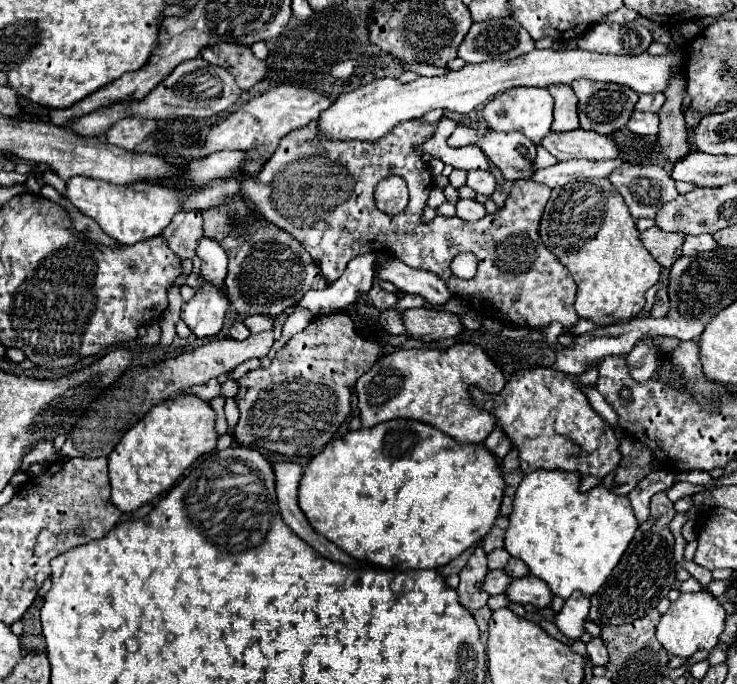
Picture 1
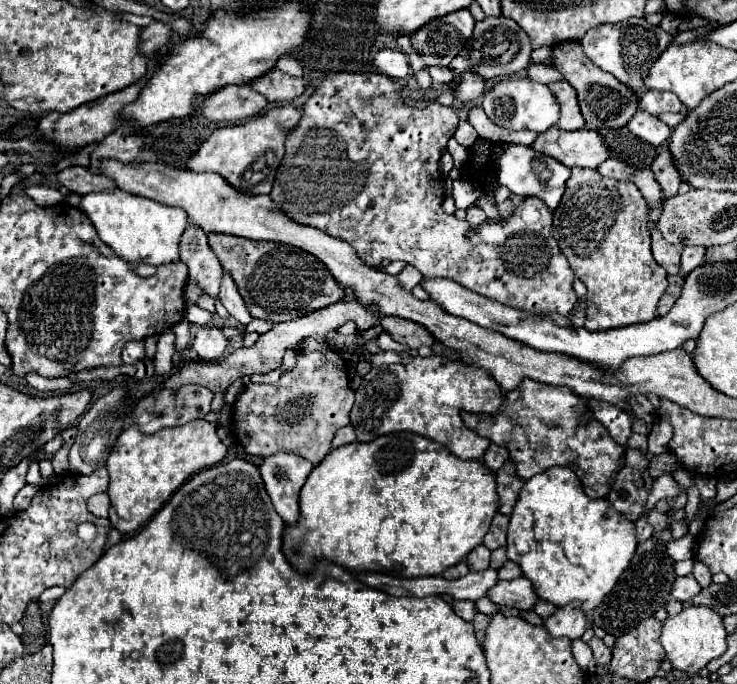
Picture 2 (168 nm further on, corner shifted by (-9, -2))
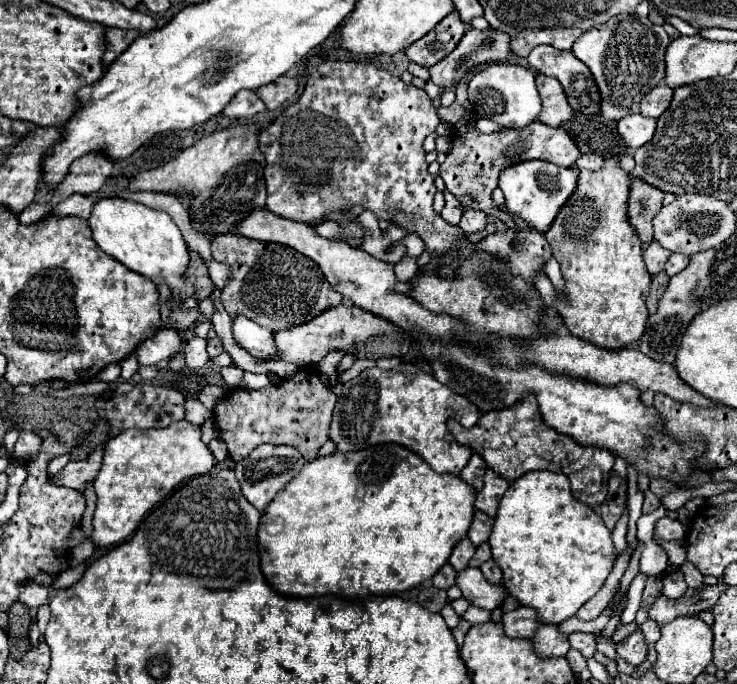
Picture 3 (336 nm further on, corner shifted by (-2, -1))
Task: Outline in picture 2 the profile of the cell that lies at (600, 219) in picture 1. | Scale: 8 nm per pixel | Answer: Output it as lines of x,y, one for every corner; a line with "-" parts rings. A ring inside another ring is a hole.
571,169
567,191
553,213
553,237
567,257
575,275
587,285
587,319
585,329
619,329
633,323
647,323
657,317
657,301
667,289
667,273
651,255
649,207
641,191
631,181
601,177
597,169

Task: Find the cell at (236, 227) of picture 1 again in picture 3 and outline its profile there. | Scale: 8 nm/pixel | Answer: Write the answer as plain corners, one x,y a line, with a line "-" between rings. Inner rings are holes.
220,234
212,240
212,256
216,262
230,266
230,278
222,290
226,312
230,316
244,314
272,332
310,320
342,302
342,296
330,288
318,264
288,246
264,244
238,234

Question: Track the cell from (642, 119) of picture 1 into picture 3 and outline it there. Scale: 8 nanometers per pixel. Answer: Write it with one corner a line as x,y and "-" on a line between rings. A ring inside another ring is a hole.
642,114
626,116
626,118
618,120
618,132
624,138
624,142
636,150
652,140
652,136
656,132
656,120
644,118

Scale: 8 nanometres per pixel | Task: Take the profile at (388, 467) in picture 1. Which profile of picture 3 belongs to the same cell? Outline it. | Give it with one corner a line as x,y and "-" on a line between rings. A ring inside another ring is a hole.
380,444
380,446
372,446
372,448
366,448
366,450
358,450
358,452
334,452
330,456
320,456
320,458
308,462
302,468
302,472
296,478
292,478
292,482
286,484
286,488
280,492
280,496
276,496
274,504
264,510
262,520
260,520
260,532
258,532
262,572
264,572
266,580
278,592
284,592
288,596
324,596
324,594
336,594
334,590
344,590
342,592
344,596
364,598
364,596
370,596
370,594
380,596
380,594
406,592
410,588
420,586
424,580
432,578
448,562
456,542
466,538
468,528
470,528
472,518
474,518
474,510
476,510
474,508
476,496
478,496
476,488
468,486
468,482
464,482
460,476
434,472
424,462
422,456
418,456
416,452
412,452
412,450
408,450
400,444
-
268,524
272,524
276,528
274,534
268,532

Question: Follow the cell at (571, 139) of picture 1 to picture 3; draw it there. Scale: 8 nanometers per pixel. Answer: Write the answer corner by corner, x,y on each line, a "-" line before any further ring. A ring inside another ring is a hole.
466,82
456,86
456,102
450,108
438,108
438,116
442,122
454,126
452,132
452,150
446,154
446,162
440,166
440,178
444,180
448,192
452,192
462,208
482,210
486,214
498,216
500,208
492,202
492,192
498,186
498,172
500,168
520,162
520,160
546,160
556,166
574,166
576,160
582,156
580,148
572,140
572,136
564,128
548,128
542,122
532,122
528,128
510,130
504,128
500,132
482,134
474,128
474,112
472,104
466,96

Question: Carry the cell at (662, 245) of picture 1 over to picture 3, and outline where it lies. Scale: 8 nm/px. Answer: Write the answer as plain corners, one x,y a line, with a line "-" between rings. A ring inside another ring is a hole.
652,240
650,244
644,246
644,262
652,276
664,270
664,264
668,262
668,258
670,258
670,252
666,248
662,248
656,240

